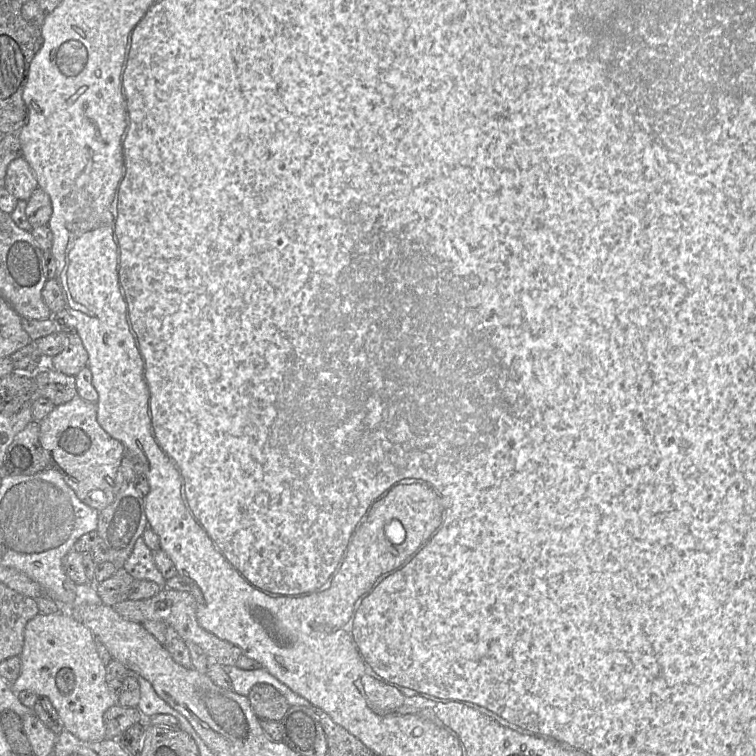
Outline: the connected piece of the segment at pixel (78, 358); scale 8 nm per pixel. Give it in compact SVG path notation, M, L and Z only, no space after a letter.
M70 332L67 347L59 354L47 359L46 363L56 371L76 376L88 365L88 358L88 352L79 335L76 332Z

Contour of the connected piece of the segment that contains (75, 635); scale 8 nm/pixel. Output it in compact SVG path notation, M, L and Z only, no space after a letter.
M66 611L48 615L38 613L25 626L24 645L20 658L22 663L20 675L11 683L15 693L28 690L38 696L48 697L63 721L64 730L82 741L99 742L106 738L104 713L117 703L116 697L106 684L106 666L97 652L95 636L89 628Z

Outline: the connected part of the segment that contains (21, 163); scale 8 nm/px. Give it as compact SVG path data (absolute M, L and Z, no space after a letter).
M18 157L9 164L4 186L15 198L25 201L38 188L36 176L24 157Z

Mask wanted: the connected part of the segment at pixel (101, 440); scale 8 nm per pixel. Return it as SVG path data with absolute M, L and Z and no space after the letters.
M79 395L71 401L57 405L40 421L40 443L51 458L55 468L77 497L87 506L99 512L109 506L117 494L117 473L123 457L128 454L125 446L111 437L97 421L97 403L82 399Z

